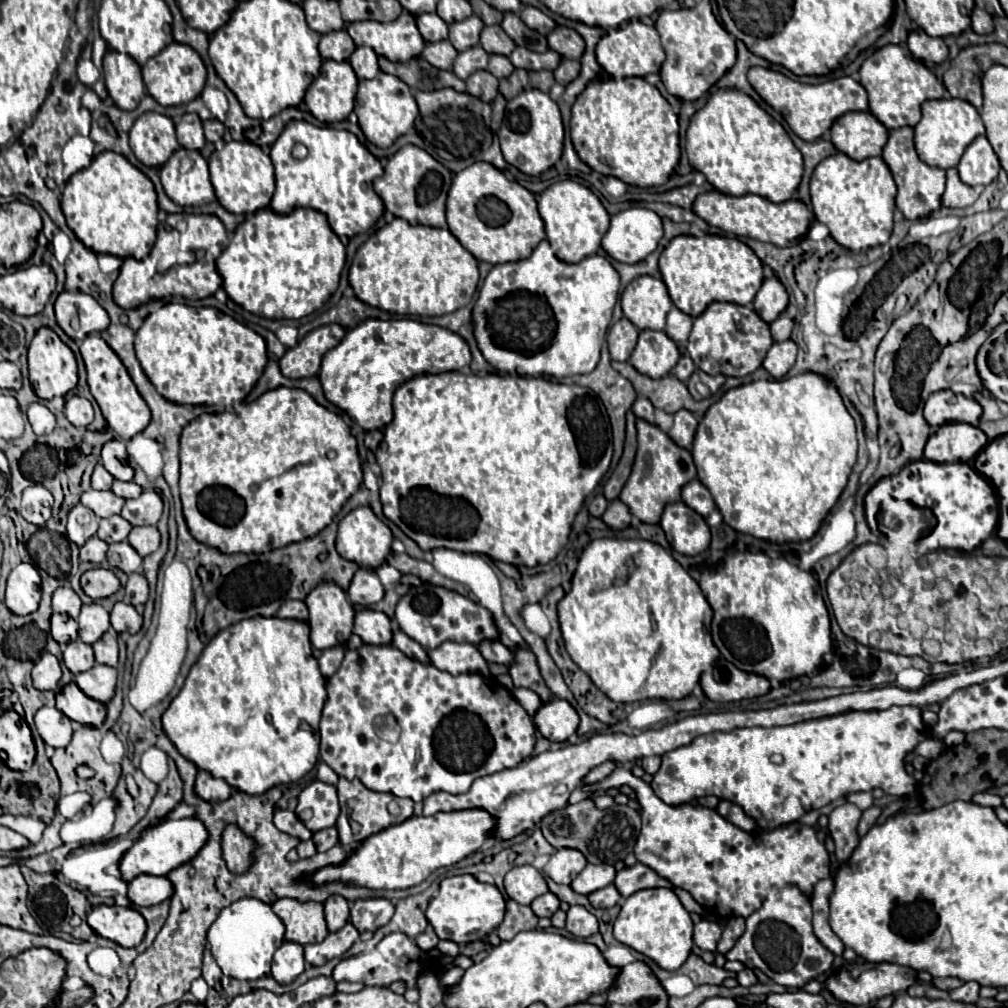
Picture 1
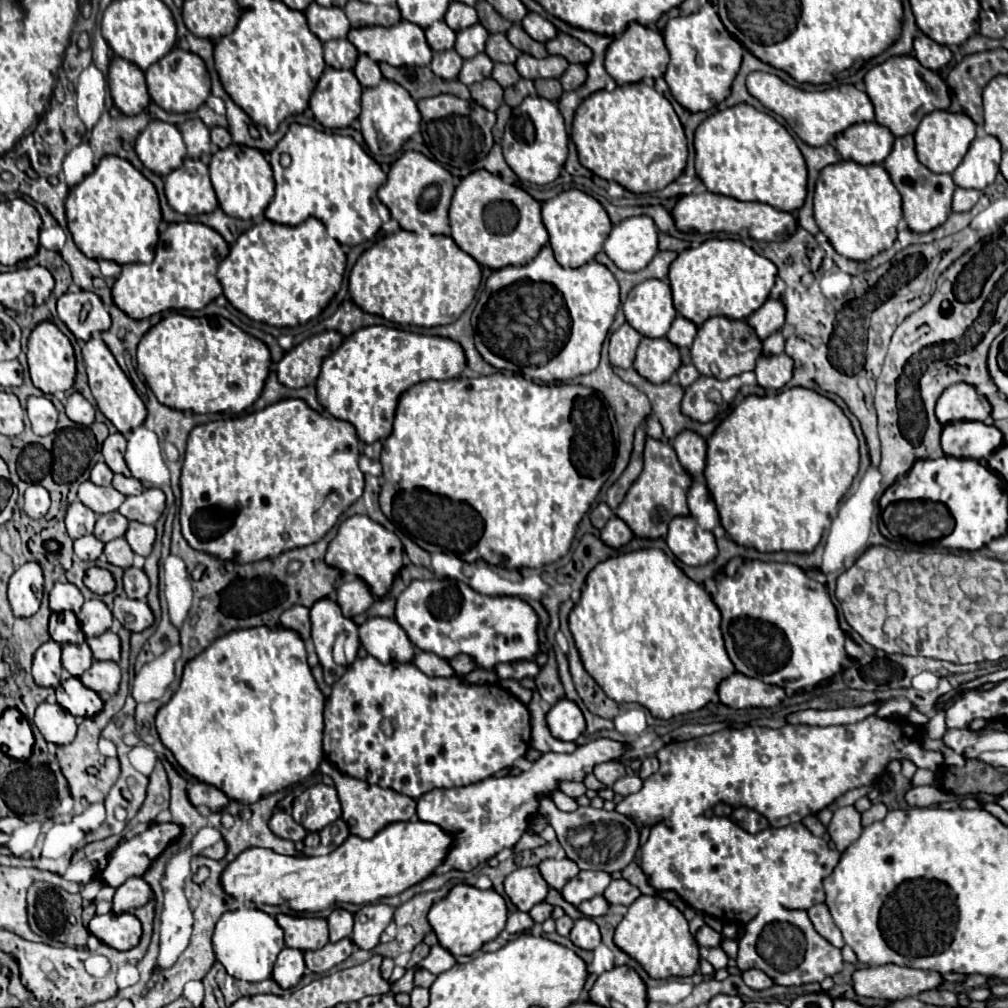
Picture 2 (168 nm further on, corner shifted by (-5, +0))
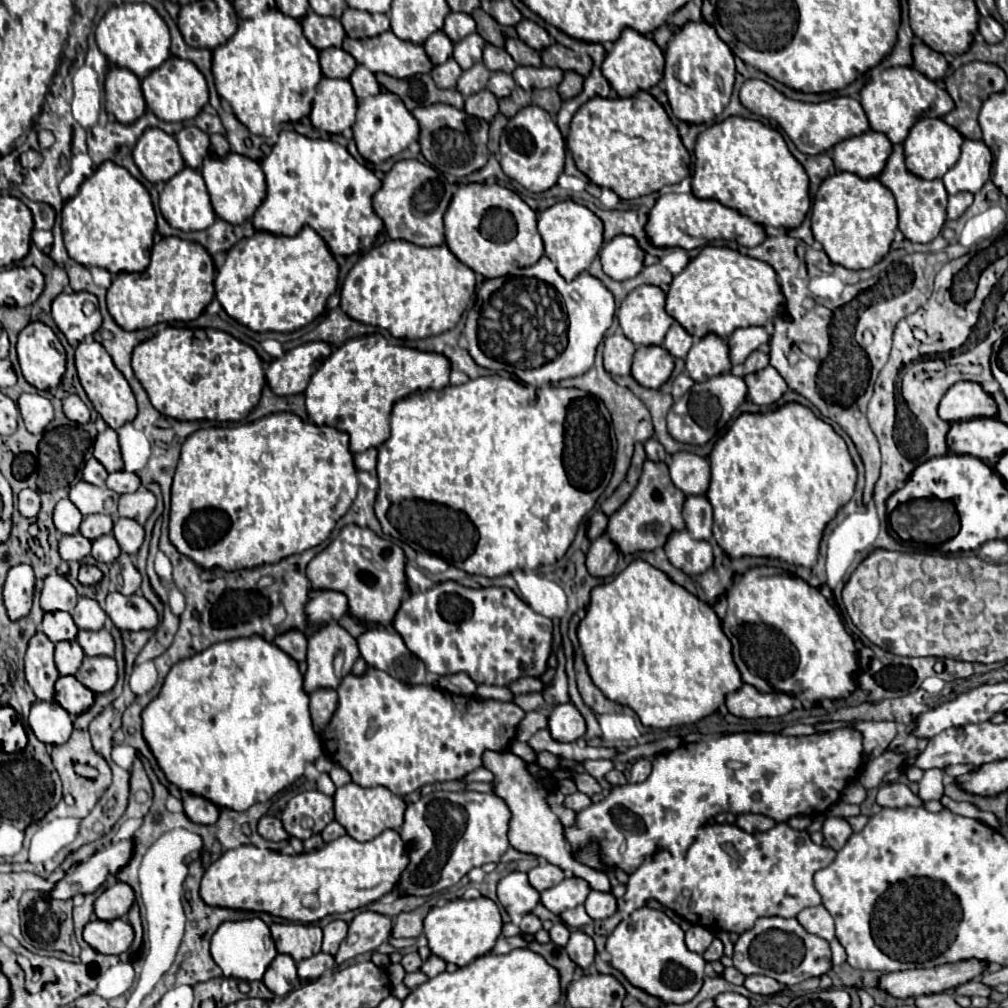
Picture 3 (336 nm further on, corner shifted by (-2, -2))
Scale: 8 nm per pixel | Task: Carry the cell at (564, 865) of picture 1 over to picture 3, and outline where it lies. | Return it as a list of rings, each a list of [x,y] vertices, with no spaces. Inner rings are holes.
[[[542,862],[542,864],[538,864],[536,868],[532,868],[528,872],[528,880],[538,892],[544,892],[544,890],[560,884],[564,880],[564,872],[554,864]]]

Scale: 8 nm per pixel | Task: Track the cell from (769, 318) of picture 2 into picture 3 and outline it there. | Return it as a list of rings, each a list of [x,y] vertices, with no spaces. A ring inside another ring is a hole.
[[[738,328],[728,340],[728,352],[732,358],[732,368],[742,364],[748,354],[758,350],[768,342],[766,328]]]

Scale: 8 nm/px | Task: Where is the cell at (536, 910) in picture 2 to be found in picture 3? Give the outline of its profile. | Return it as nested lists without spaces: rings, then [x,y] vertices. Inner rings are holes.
[[[526,914],[520,922],[520,932],[522,934],[532,934],[534,936],[540,928],[542,928],[542,922],[534,914]]]

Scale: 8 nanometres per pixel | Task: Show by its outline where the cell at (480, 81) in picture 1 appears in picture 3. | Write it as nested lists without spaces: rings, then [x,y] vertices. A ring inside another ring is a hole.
[[[480,90],[478,94],[466,98],[464,110],[466,114],[492,122],[492,118],[498,114],[498,98],[490,90]]]

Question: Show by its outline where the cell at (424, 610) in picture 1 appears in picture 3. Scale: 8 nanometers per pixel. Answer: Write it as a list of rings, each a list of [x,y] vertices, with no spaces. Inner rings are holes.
[[[442,582],[434,588],[412,594],[402,602],[394,618],[396,632],[408,642],[408,650],[416,654],[430,674],[448,676],[466,672],[476,684],[488,686],[508,686],[516,678],[532,676],[540,678],[548,668],[548,658],[552,654],[552,634],[554,624],[550,618],[534,612],[524,600],[520,600],[510,588],[466,588],[458,582]]]

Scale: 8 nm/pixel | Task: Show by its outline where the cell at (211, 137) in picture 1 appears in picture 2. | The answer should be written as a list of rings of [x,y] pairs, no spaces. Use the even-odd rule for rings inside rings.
[[[211,128],[211,142],[217,148],[227,148],[231,144],[231,134],[227,132],[227,128]]]

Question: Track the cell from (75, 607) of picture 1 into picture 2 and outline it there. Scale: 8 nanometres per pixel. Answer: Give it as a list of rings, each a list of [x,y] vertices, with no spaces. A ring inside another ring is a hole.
[[[57,582],[53,588],[53,594],[49,594],[49,602],[51,600],[53,600],[53,608],[57,608],[57,610],[63,608],[63,611],[70,610],[74,613],[78,613],[85,602],[80,590],[69,582],[63,582],[63,584]]]

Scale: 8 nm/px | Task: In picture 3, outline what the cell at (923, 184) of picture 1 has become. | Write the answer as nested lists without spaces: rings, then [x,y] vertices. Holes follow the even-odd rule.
[[[900,144],[894,146],[892,156],[886,162],[886,168],[882,170],[880,178],[878,178],[896,198],[896,206],[898,206],[898,228],[900,232],[906,236],[906,240],[910,242],[918,242],[918,244],[928,244],[930,240],[934,240],[946,220],[946,190],[942,180],[934,180],[934,182],[926,182],[918,176],[914,176],[912,172],[906,170],[904,166],[904,150]]]

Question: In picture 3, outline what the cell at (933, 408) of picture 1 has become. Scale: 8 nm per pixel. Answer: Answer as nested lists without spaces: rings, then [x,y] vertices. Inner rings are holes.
[[[956,382],[940,400],[938,414],[946,422],[960,422],[972,420],[982,416],[996,416],[998,406],[990,394],[982,390],[978,382]]]

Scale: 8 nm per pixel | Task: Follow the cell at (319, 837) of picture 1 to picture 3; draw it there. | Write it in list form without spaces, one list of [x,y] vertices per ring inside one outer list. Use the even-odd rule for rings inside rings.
[[[336,820],[330,822],[330,824],[322,830],[322,838],[324,838],[324,842],[332,842],[332,840],[344,836],[344,834],[346,834],[346,830],[344,830]]]

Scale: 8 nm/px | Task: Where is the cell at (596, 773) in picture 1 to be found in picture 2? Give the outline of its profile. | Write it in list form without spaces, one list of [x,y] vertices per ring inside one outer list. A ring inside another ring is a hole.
[[[613,760],[613,762],[603,762],[603,764],[597,764],[597,766],[595,766],[593,774],[595,774],[595,778],[597,778],[599,782],[603,782],[603,784],[607,784],[607,786],[613,786],[617,778],[625,776],[625,766],[623,766],[621,762],[617,762],[617,760]]]

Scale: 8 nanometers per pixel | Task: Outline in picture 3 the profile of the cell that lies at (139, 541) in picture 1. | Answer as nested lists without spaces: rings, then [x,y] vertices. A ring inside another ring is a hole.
[[[118,518],[114,520],[114,528],[112,534],[116,538],[116,542],[120,544],[120,548],[126,554],[136,554],[138,548],[144,542],[144,528],[138,522],[132,522],[130,518]]]

